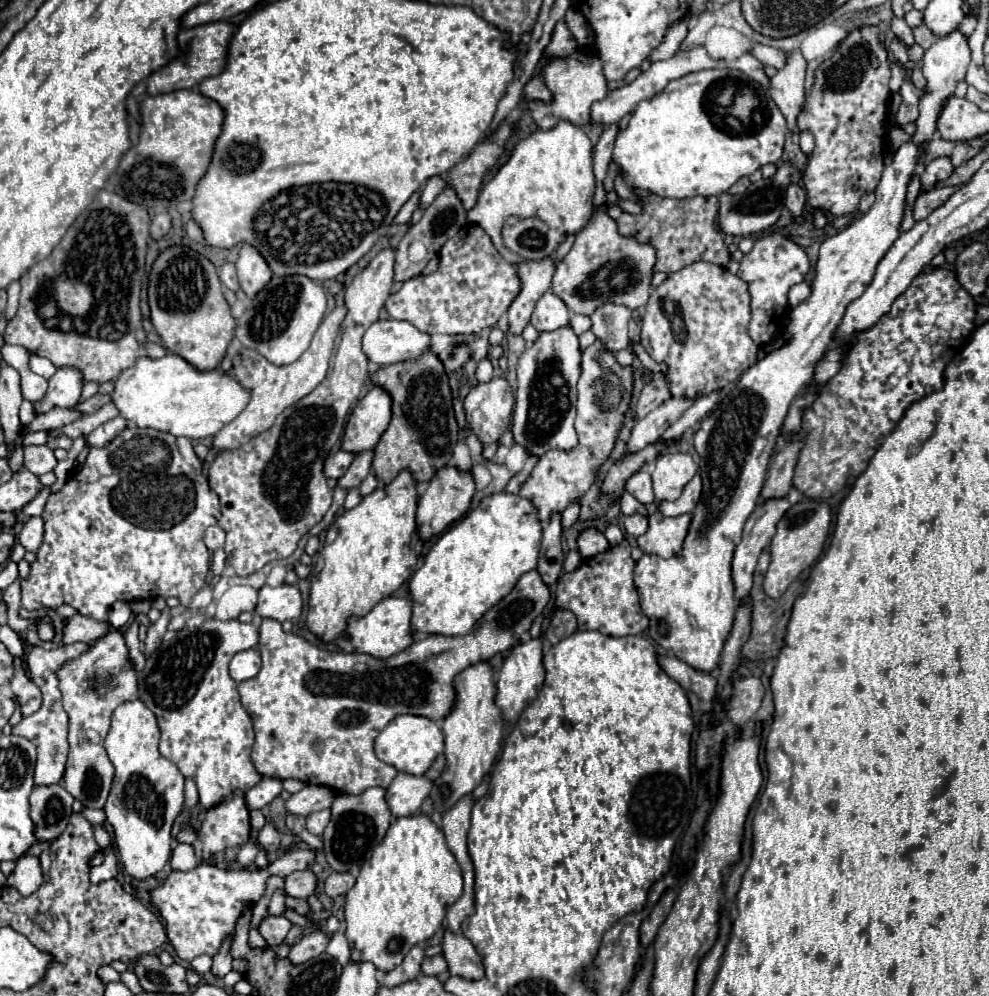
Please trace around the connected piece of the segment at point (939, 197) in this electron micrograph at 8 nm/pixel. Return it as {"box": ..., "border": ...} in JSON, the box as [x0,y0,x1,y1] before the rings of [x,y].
{"box":[913,188,955,220],"border":[[[933,188],[929,192],[921,192],[917,196],[917,200],[913,202],[913,218],[923,220],[935,208],[939,208],[953,192],[955,192],[955,188]]]}

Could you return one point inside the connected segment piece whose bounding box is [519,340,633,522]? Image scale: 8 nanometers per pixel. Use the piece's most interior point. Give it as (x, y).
(559, 478)

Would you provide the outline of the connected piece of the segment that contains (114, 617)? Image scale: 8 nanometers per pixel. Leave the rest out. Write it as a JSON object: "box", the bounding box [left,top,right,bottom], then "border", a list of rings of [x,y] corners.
{"box":[109,602,133,630],"border":[[[127,602],[113,604],[113,608],[109,612],[109,626],[111,628],[117,628],[117,630],[125,628],[129,624],[129,620],[131,620],[131,614],[133,612],[131,612],[131,606]]]}

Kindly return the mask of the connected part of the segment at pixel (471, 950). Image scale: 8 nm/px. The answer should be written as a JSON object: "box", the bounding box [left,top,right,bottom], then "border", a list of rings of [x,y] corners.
{"box":[441,930,483,980],"border":[[[445,930],[441,946],[443,946],[443,956],[447,960],[447,966],[449,966],[449,974],[463,976],[469,980],[477,980],[483,976],[481,956],[463,934]]]}

